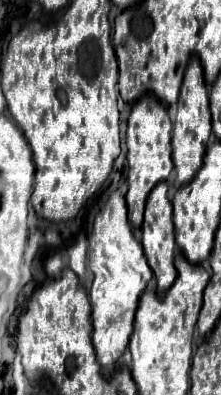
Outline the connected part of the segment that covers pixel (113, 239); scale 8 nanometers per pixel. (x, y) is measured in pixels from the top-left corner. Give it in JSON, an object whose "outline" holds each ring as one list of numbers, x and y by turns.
{"outline":[[118,189,108,195,106,203,98,209,98,215,94,219,92,233,88,237,88,267,94,273,94,281,88,293,92,305,92,327,94,327,92,343,104,373,110,373,114,371,116,363,120,361,120,357,128,347,138,299,146,289,146,285,150,283,150,279,154,277,152,269,146,263,142,245,132,233,126,201]]}

